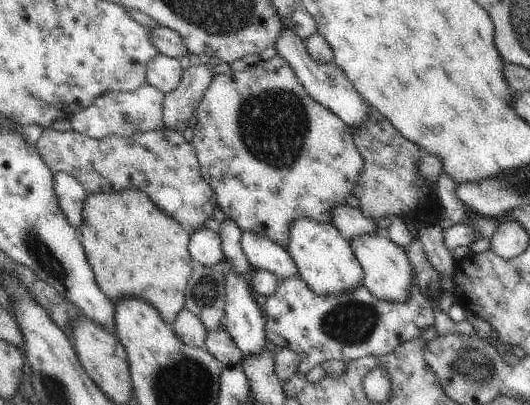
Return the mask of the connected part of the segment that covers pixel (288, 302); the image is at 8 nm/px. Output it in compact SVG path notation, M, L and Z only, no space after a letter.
M413 272L410 294L401 303L391 303L376 298L363 284L339 295L318 295L306 281L301 279L299 273L280 279L274 294L271 294L263 304L266 338L271 347L276 350L292 349L298 354L307 354L308 359L303 362L310 362L314 366L321 365L332 358L348 362L366 355L383 357L396 350L401 344L418 337L430 336L435 331L434 308L430 300L420 291L420 286L414 282L415 276L416 272Z

